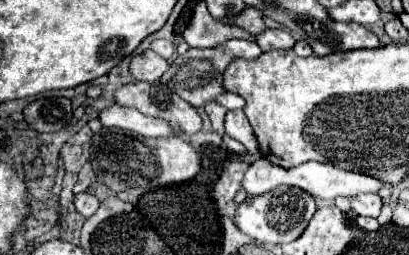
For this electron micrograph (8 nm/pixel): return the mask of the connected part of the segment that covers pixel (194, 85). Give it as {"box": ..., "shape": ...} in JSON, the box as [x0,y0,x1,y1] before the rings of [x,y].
{"box":[160,40,262,106],"shape":[[[228,40],[222,46],[216,48],[190,48],[184,56],[178,56],[172,66],[166,70],[166,74],[160,78],[162,84],[166,84],[170,90],[174,90],[178,96],[182,96],[186,102],[192,106],[204,106],[208,100],[214,100],[216,96],[224,94],[226,90],[222,88],[222,74],[224,68],[236,60],[236,58],[246,58],[254,60],[262,54],[256,42],[252,40]]]}

